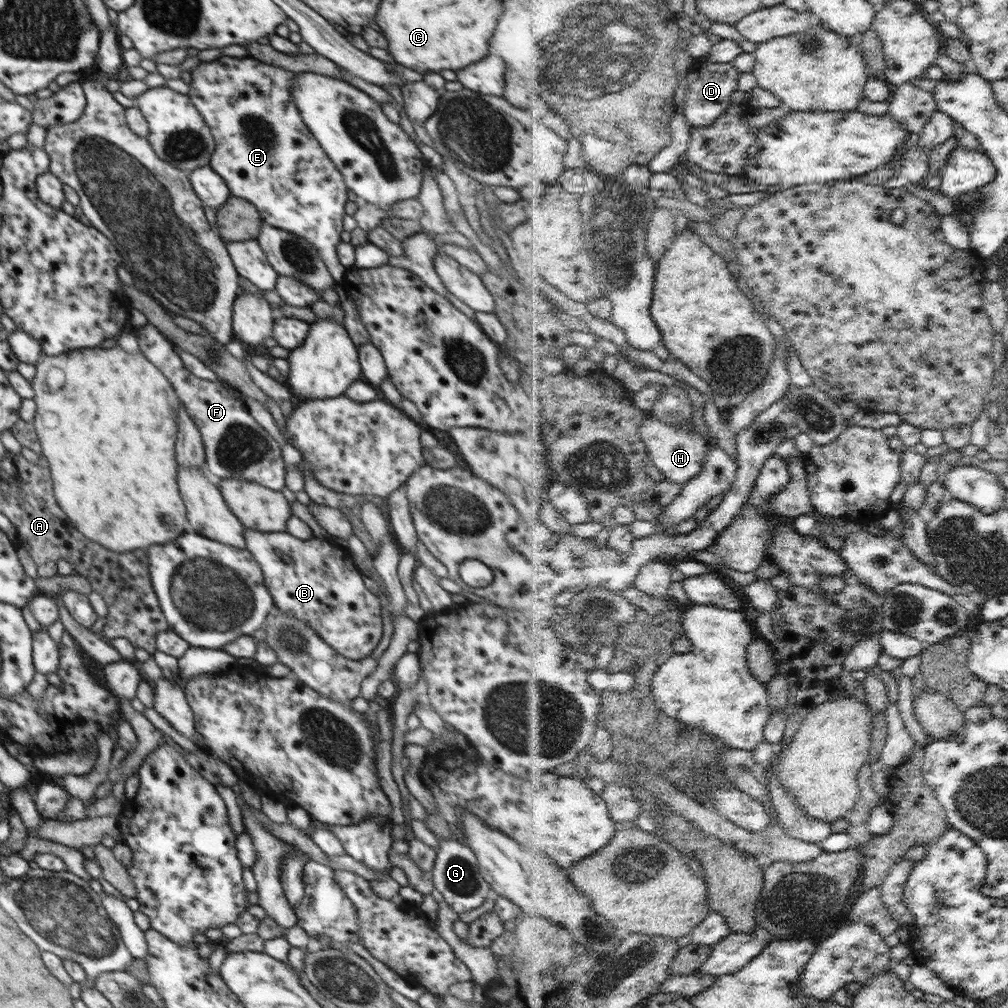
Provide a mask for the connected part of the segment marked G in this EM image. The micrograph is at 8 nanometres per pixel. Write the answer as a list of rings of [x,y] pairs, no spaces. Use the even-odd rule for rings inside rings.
[[[438,839],[439,850],[432,868],[434,888],[442,893],[454,912],[462,914],[479,908],[486,903],[491,887],[480,872],[480,866],[474,852],[466,845],[453,839]]]

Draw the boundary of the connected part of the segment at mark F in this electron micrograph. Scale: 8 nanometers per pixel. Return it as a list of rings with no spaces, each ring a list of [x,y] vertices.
[[[147,322],[141,329],[134,331],[134,334],[141,354],[168,378],[179,400],[186,406],[187,413],[198,427],[205,448],[207,470],[211,477],[215,480],[251,480],[274,491],[284,488],[287,466],[282,459],[280,442],[274,441],[252,418],[244,396],[227,384],[204,380],[192,374],[184,367],[177,354],[177,347],[151,323]]]

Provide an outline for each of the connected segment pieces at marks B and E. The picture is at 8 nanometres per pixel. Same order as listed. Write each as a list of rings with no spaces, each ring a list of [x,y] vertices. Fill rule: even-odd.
[[[245,528],[244,538],[245,548],[260,565],[265,585],[280,611],[307,622],[326,645],[350,660],[363,659],[378,646],[383,636],[380,599],[368,590],[364,573],[350,562],[351,554],[346,554],[344,548],[334,548],[334,544],[318,537],[298,539],[286,531],[276,533]]]
[[[220,56],[214,62],[200,64],[194,61],[188,66],[192,80],[187,95],[210,127],[216,143],[208,164],[210,168],[224,179],[233,196],[251,202],[258,209],[265,224],[308,240],[326,263],[334,282],[341,283],[347,268],[338,260],[337,246],[341,241],[342,217],[346,212],[344,206],[348,202],[349,190],[342,173],[328,159],[320,143],[304,124],[291,98],[294,72],[273,64],[262,64],[252,58],[230,56]]]

